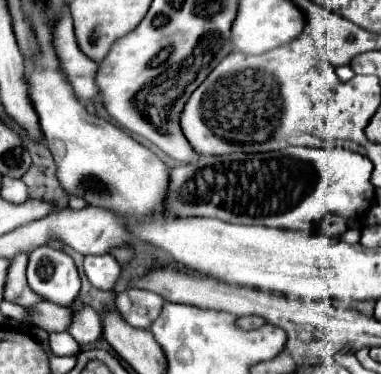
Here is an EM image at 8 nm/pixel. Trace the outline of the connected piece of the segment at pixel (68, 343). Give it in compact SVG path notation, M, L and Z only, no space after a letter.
M51 333L49 343L51 343L51 351L57 356L67 355L69 357L69 355L81 353L81 347L77 345L77 341L69 333Z

